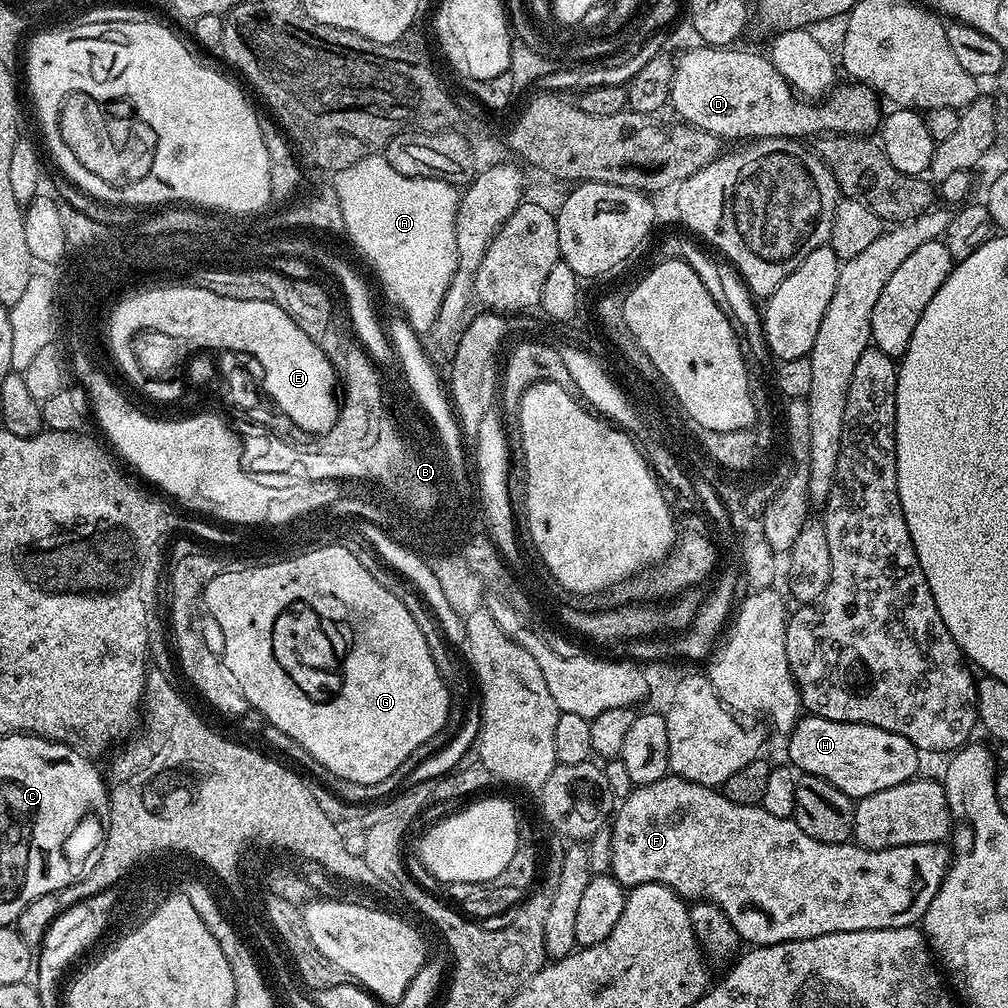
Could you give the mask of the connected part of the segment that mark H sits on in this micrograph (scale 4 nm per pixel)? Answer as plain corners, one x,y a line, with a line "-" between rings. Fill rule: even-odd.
811,714
796,721
787,740
793,769
822,778
853,798
872,796
890,786
903,786
919,773
916,771
922,759
920,749
913,746
910,738
902,738
902,734
869,724
843,724

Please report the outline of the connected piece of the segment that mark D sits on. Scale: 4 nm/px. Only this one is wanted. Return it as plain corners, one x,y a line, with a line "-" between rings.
736,46
699,47
675,57
668,95
670,108
691,127
706,130
725,141
744,140
740,142
774,138
800,140
804,136
816,138
821,134
867,137
881,127
881,97
869,84
841,83
833,87
826,98
813,102
793,92
767,55
739,52

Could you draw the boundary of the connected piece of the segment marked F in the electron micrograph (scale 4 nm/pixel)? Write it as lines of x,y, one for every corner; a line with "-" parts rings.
673,774
653,784
633,787
632,793
619,801
611,828
608,864
612,867
612,879
628,890
640,884
661,884
685,901
709,900
722,909
741,941
749,940
752,946
835,932
919,925
943,884
950,861
949,849
940,842
893,848
861,848
852,842
823,844
810,838
791,818
774,818
759,804
730,802
715,787
695,784

